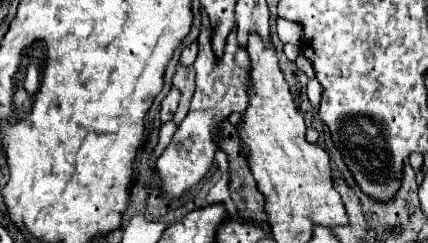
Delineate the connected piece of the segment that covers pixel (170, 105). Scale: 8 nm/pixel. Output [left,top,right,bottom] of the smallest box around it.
[161,87,181,121]

